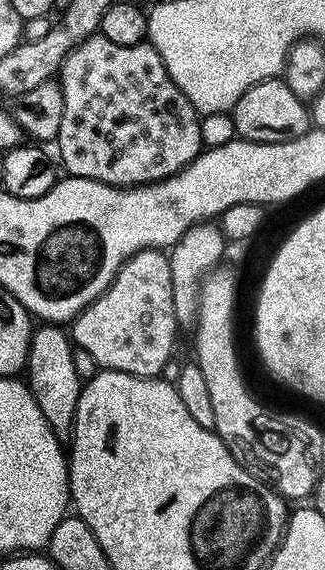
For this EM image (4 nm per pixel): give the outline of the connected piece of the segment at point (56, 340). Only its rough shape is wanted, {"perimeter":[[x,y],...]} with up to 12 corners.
{"perimeter":[[41,324],[27,385],[55,436],[73,436],[83,377],[70,335]]}

